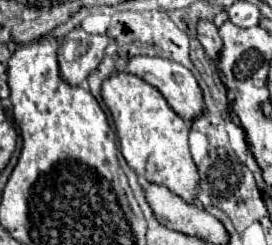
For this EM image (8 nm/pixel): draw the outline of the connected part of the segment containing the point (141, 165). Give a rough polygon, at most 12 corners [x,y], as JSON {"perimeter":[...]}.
{"perimeter":[[133,73],[101,85],[127,165],[187,203],[189,125]]}

